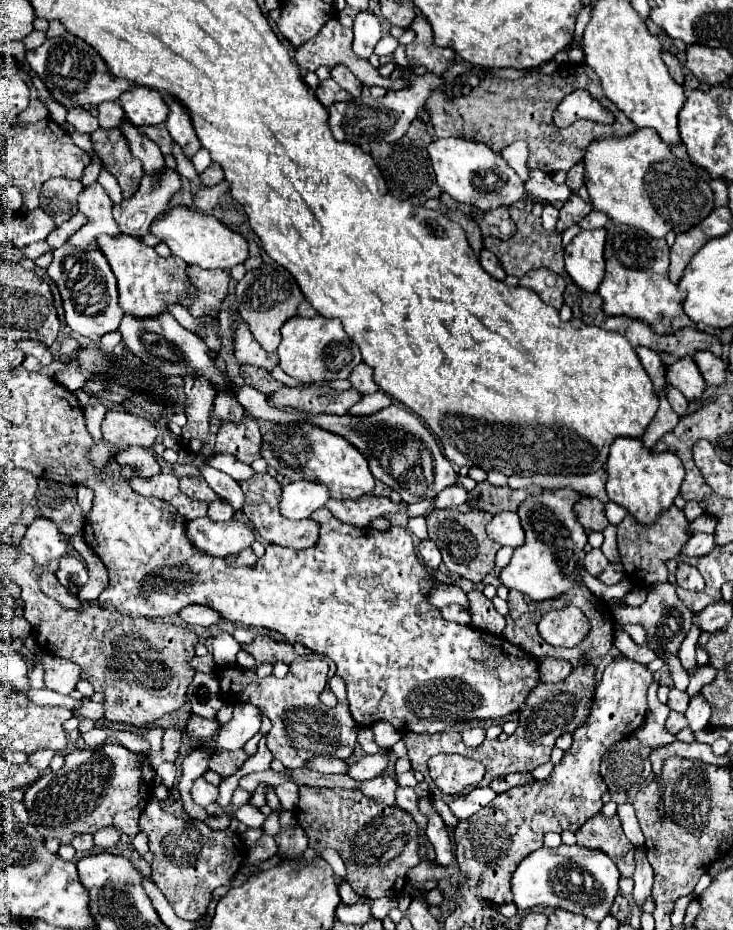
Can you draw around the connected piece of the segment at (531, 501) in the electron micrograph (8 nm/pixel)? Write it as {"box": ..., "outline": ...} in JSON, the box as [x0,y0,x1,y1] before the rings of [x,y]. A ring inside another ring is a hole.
{"box":[499,490,587,602],"outline":[[[545,490],[541,496],[529,496],[519,506],[517,514],[519,514],[523,530],[525,530],[525,546],[515,548],[509,566],[505,566],[499,574],[499,580],[507,588],[519,590],[521,594],[525,594],[537,602],[559,598],[561,594],[569,592],[571,588],[579,588],[583,584],[583,572],[585,572],[583,558],[585,558],[587,534],[585,534],[583,526],[579,526],[579,522],[575,520],[575,512],[573,512],[573,504],[579,500],[579,494],[575,490],[559,490],[559,492],[555,494],[553,490]]]}

